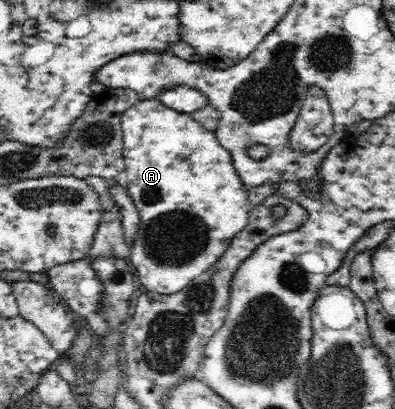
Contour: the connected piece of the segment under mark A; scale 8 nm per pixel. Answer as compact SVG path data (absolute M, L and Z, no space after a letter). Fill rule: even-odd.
M156 98L138 100L123 113L121 128L123 131L123 157L125 158L125 171L122 179L140 216L140 229L132 241L132 247L129 247L130 263L138 270L142 287L146 288L148 292L163 295L180 292L187 288L195 277L211 269L212 265L215 265L224 256L232 239L248 224L248 217L254 205L248 199L246 185L242 183L232 165L231 152L220 145L215 131L204 128L200 122L190 118L190 114L170 109Z

